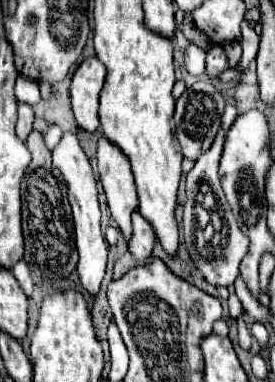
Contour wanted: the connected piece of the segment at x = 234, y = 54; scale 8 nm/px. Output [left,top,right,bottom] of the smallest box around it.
[224,41,242,67]

